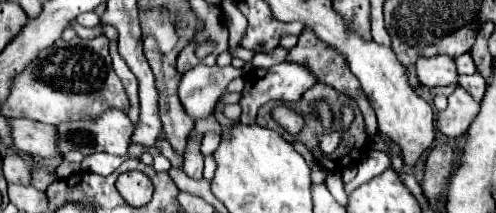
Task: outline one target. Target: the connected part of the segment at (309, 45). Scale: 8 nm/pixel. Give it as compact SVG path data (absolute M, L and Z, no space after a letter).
M304 30L304 32L300 34L300 40L298 40L296 48L288 50L288 54L286 54L286 62L296 62L296 64L302 64L302 66L310 68L312 74L318 78L318 82L322 82L322 84L330 84L330 86L338 88L342 94L346 94L348 98L356 100L356 104L358 104L360 110L362 110L364 122L366 122L366 132L368 132L370 136L376 134L376 128L378 128L378 126L376 126L376 114L374 114L372 106L368 104L368 100L366 100L366 96L364 96L362 88L360 88L358 78L352 76L352 72L348 70L348 64L344 62L344 58L342 58L334 48L330 48L330 46L324 44L324 42L320 42L312 32Z

